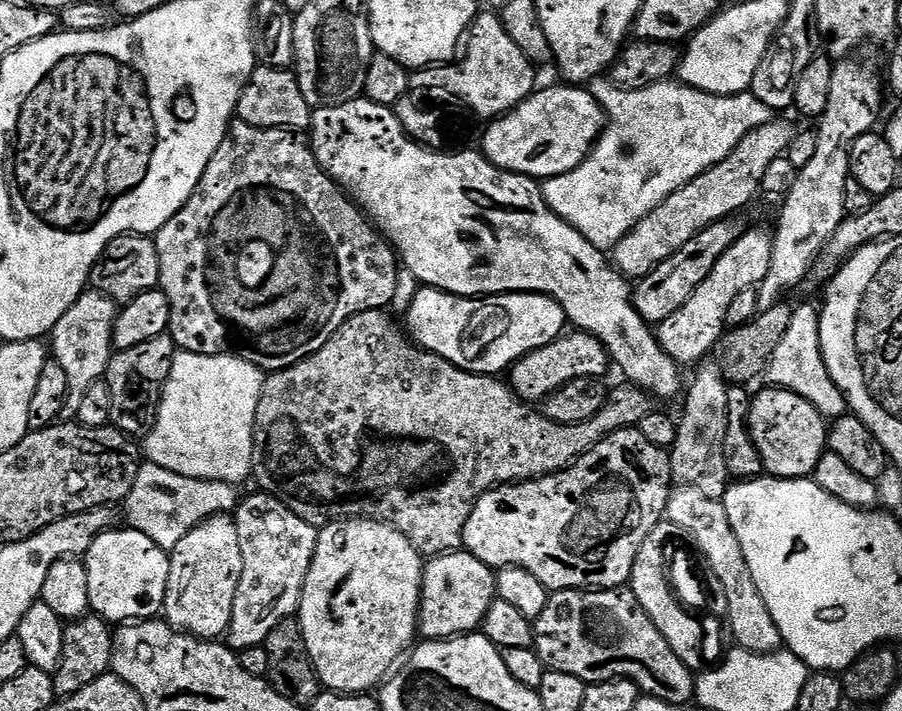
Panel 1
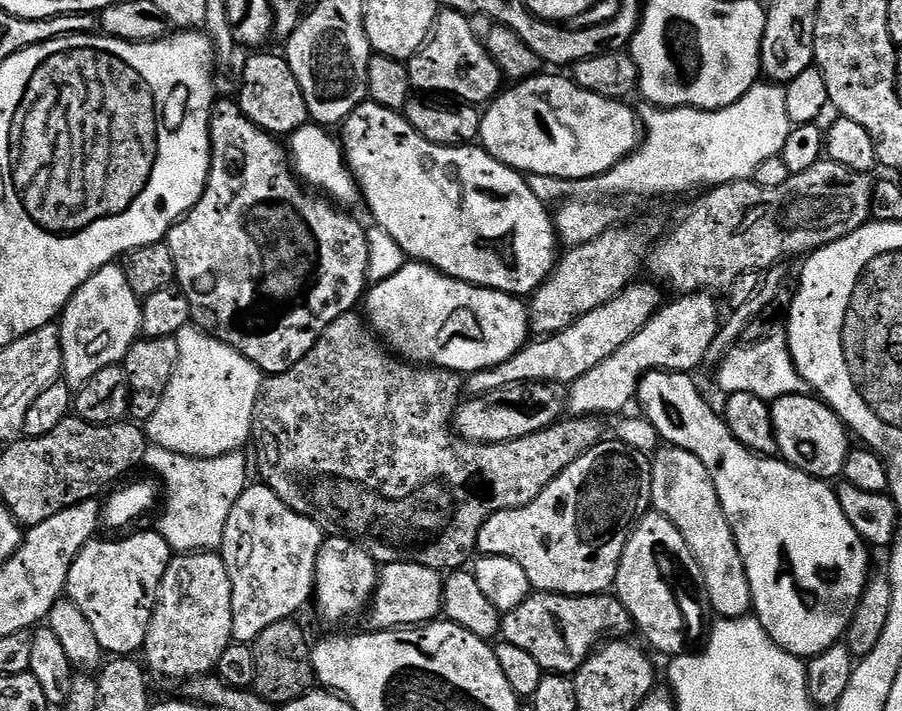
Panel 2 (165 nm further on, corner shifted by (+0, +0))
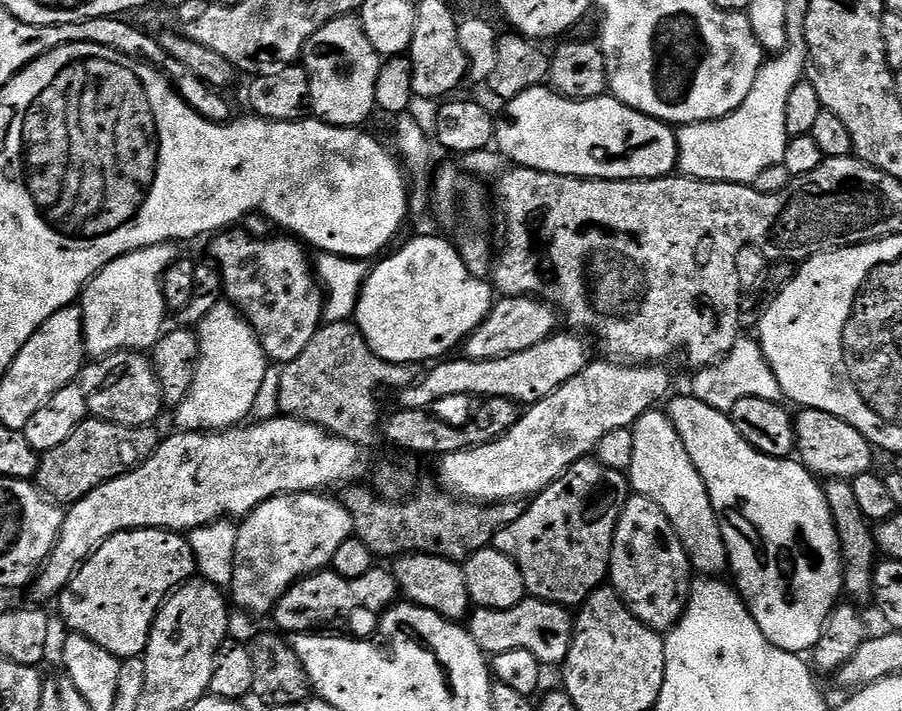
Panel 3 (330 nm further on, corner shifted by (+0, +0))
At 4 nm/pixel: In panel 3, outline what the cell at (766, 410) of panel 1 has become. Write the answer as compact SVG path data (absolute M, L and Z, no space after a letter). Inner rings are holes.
M813 408L797 411L794 419L799 463L803 464L813 476L851 482L855 476L873 471L874 445L862 433L854 430L854 426L850 426L850 422L846 422L834 414L826 414L822 410Z

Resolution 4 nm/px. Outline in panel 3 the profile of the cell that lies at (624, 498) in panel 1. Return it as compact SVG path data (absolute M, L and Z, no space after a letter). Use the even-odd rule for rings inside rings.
M595 458L579 460L525 507L518 522L506 526L496 535L494 546L519 566L520 572L524 575L524 586L529 597L545 600L551 604L579 606L590 593L609 579L608 567L612 557L612 543L629 495L630 481L625 473L610 470Z

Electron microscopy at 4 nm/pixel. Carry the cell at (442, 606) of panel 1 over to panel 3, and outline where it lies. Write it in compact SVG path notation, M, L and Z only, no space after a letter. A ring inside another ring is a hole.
M373 566L366 574L353 580L331 570L321 570L303 576L282 598L278 598L270 613L275 627L284 634L312 634L323 624L348 624L347 631L356 638L368 638L377 631L378 621L398 600L396 578L380 566Z

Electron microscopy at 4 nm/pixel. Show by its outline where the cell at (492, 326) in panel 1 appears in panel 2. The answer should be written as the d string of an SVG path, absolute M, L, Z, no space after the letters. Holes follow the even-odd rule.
M405 263L392 277L373 283L366 292L367 304L366 320L373 333L397 357L420 366L443 368L457 374L485 372L518 354L530 340L528 310L523 299L444 276L429 264Z

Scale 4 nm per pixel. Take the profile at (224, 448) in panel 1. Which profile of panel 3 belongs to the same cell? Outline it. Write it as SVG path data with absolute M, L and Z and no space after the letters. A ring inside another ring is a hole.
M221 302L198 326L200 357L190 394L174 410L177 429L186 432L222 432L243 425L251 414L254 398L262 386L270 361L260 348L260 339L236 305Z

